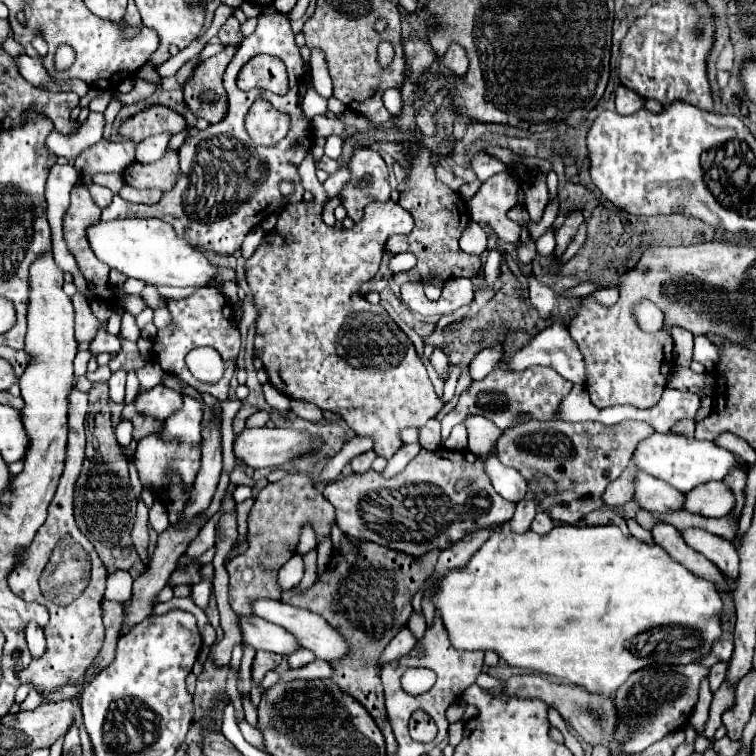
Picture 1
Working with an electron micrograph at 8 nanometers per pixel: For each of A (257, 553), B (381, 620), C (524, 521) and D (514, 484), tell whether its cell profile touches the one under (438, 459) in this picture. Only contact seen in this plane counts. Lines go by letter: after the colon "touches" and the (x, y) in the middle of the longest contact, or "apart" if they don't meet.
A: touches (330, 503)
B: touches (397, 550)
C: touches (513, 514)
D: touches (493, 485)

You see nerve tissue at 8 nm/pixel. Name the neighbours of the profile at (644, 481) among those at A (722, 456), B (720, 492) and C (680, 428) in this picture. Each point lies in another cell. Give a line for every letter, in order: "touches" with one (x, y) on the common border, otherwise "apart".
A: touches (662, 480)
B: touches (685, 501)
C: apart

